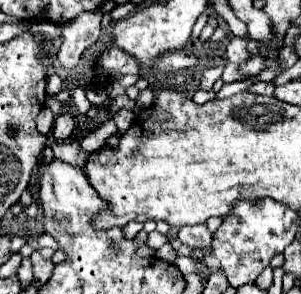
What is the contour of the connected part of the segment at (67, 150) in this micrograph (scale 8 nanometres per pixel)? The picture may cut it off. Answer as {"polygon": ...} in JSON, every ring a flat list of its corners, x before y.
{"polygon":[[75,141,53,143,51,149,53,149,55,157,59,157,59,159,63,159,63,161,67,161,67,163,79,167,79,169,83,169,83,161,87,161,87,157,89,157,87,153,81,153,79,143,75,143]]}

